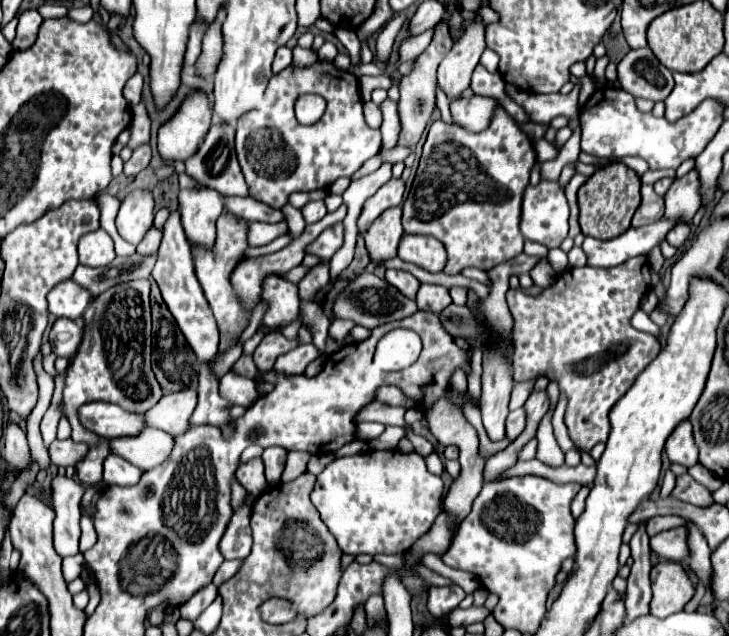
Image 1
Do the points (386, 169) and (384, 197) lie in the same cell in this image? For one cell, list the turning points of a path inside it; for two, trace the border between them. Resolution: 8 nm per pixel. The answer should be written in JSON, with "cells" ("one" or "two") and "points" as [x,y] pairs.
{"cells":"two","points":[[356,225],[364,203],[382,185],[385,185],[393,178]]}

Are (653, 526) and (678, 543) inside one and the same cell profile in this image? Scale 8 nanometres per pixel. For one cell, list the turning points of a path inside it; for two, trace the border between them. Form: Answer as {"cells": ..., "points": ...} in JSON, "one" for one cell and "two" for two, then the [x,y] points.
{"cells":"two","points":[[649,538],[653,537],[654,535],[657,535],[658,533],[660,533],[660,531],[673,529],[674,527],[682,525],[687,526]]}

